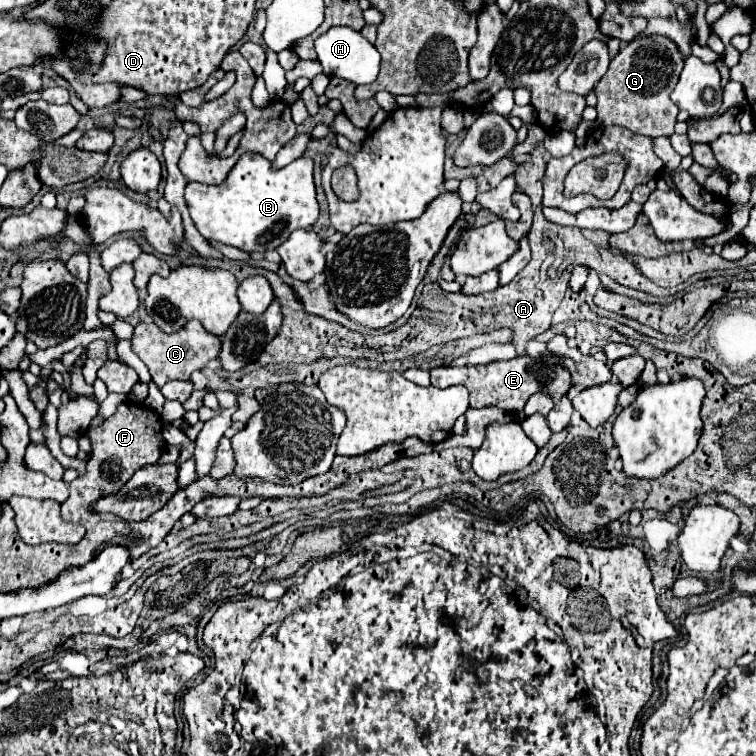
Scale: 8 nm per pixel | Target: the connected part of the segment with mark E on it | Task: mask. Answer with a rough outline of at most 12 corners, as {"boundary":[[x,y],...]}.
{"boundary":[[552,356],[440,366],[432,386],[464,384],[470,408],[522,410],[536,392],[558,402],[568,370]]}

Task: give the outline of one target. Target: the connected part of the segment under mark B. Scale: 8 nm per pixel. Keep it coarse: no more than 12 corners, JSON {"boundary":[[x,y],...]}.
{"boundary":[[314,160],[188,182],[208,240],[274,250],[318,220]]}

